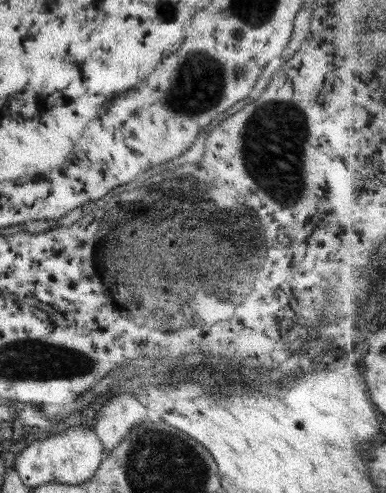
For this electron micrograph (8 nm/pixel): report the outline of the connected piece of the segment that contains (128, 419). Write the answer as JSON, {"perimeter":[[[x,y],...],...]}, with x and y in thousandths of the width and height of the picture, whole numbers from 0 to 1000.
{"perimeter":[[[311,795],[295,799],[285,811],[275,811],[249,844],[249,860],[238,864],[264,895],[272,917],[285,917],[319,888],[321,882],[347,864],[347,856],[373,856],[378,852],[378,828],[337,799]]]}

